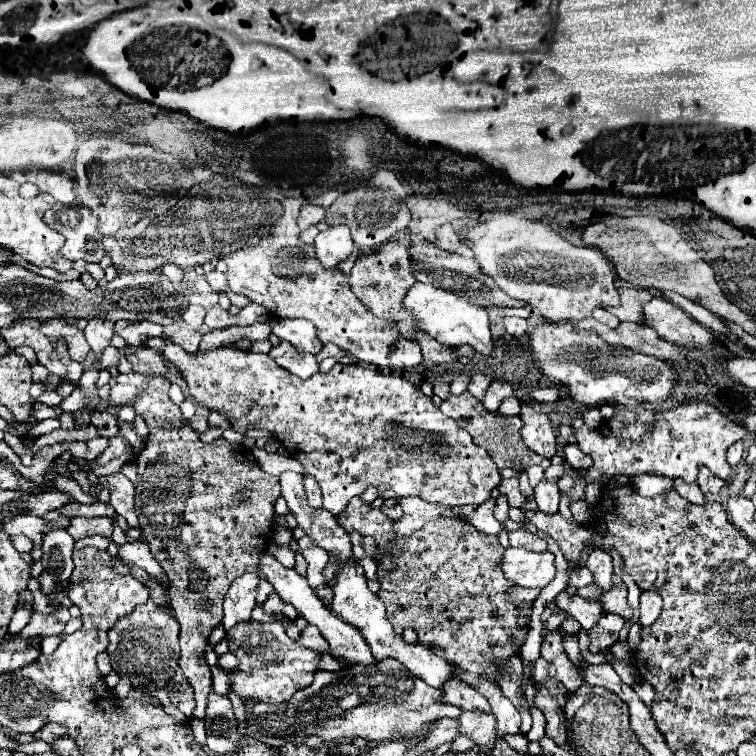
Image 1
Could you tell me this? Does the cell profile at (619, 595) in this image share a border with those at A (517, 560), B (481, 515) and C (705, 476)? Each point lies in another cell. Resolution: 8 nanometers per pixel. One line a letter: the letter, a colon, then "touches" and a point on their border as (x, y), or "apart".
A: apart
B: apart
C: apart

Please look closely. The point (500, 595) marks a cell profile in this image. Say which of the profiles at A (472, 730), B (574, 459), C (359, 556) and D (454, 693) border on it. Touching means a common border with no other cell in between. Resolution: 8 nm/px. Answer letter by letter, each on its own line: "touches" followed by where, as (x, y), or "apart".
A: touches (495, 723)
B: apart
C: touches (375, 567)
D: touches (475, 690)

